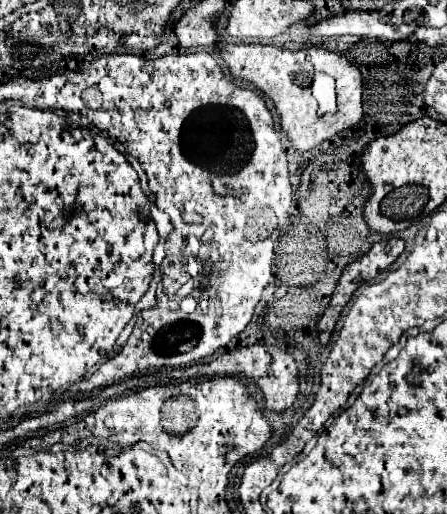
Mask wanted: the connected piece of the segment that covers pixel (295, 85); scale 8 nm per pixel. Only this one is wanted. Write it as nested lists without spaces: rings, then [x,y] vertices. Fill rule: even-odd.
[[[227,44],[219,50],[219,56],[229,66],[229,72],[245,72],[245,80],[255,84],[265,96],[273,100],[273,106],[281,118],[281,130],[287,134],[291,146],[299,152],[307,152],[321,142],[329,140],[337,132],[345,128],[353,128],[363,118],[361,96],[363,96],[363,76],[359,68],[329,50],[323,48],[305,48],[305,50],[285,50],[277,46],[263,46],[263,44]],[[321,70],[339,82],[339,120],[325,120],[315,104],[311,94],[311,86],[301,82],[301,76],[311,78],[315,72]]]

